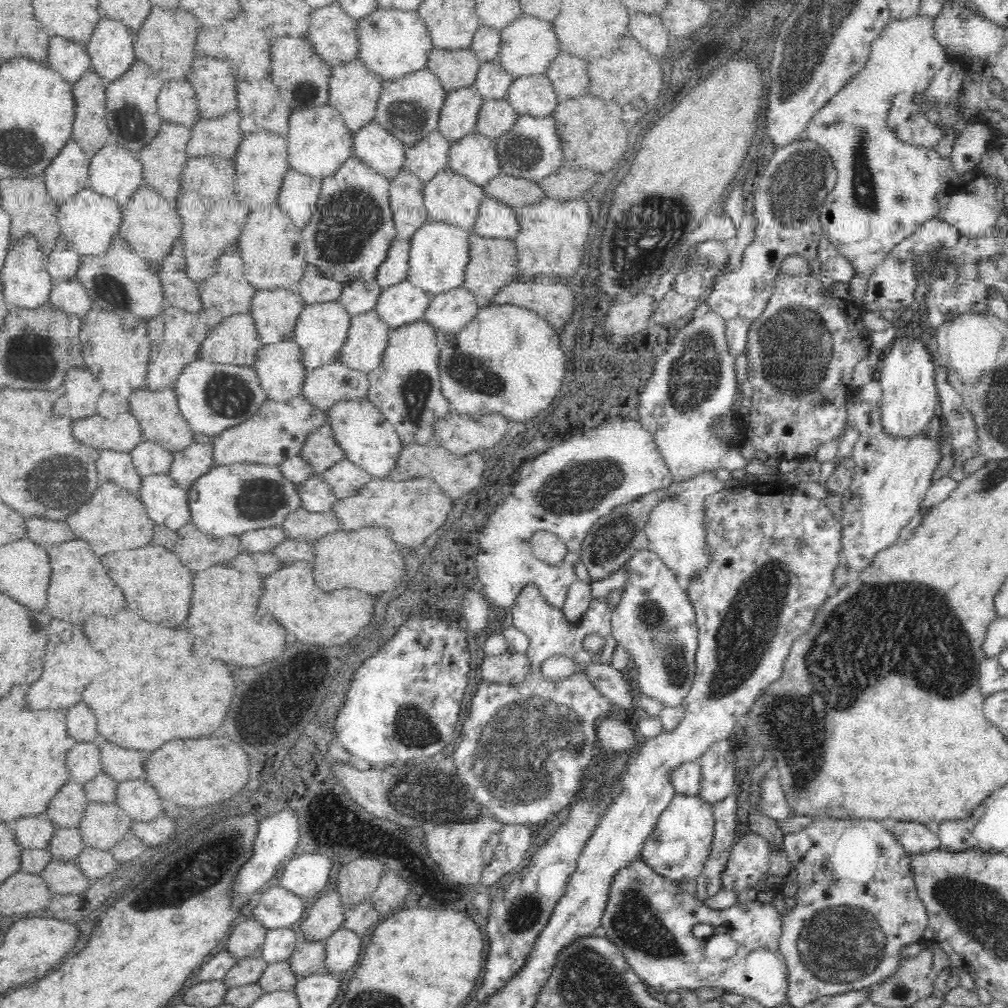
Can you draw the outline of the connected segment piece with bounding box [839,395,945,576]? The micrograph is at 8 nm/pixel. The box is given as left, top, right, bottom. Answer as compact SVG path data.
M854 395L847 399L846 415L845 426L860 432L849 459L854 477L841 499L842 546L839 555L853 576L865 571L878 552L899 542L902 528L919 512L932 474L945 451L940 450L940 444L934 439L935 427L914 439L891 439L883 431L878 404L859 400Z

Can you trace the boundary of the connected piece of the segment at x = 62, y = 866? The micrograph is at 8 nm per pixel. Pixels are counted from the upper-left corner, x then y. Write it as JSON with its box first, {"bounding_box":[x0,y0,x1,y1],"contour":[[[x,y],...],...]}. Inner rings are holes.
{"bounding_box":[39,860,88,894],"contour":[[[50,860],[39,873],[52,894],[79,894],[88,886],[88,880],[73,862]]]}

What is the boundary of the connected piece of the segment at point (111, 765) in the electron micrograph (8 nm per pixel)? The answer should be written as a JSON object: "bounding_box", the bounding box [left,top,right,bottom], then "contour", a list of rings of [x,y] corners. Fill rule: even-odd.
{"bounding_box":[94,741,149,781],"contour":[[[94,741],[99,750],[102,772],[110,775],[114,781],[143,779],[143,762],[149,757],[149,751],[138,751],[119,747],[114,743]]]}

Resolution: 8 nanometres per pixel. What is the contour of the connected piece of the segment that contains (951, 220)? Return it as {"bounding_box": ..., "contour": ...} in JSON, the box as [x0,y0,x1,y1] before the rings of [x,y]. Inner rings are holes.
{"bounding_box":[807,14,1003,278],"contour":[[[913,14],[907,19],[895,19],[894,22],[885,26],[885,30],[881,32],[880,36],[872,43],[872,50],[870,52],[870,58],[866,62],[866,66],[862,68],[861,72],[850,80],[850,82],[842,88],[838,94],[830,100],[827,101],[827,104],[824,109],[817,112],[817,115],[813,117],[813,120],[809,123],[807,127],[809,139],[814,140],[817,144],[820,144],[823,148],[826,148],[828,155],[832,158],[832,164],[834,168],[837,169],[837,182],[834,186],[834,189],[826,196],[824,202],[819,208],[819,224],[821,225],[820,232],[822,233],[823,238],[831,242],[837,249],[840,255],[844,256],[854,267],[855,276],[858,278],[869,278],[875,270],[875,267],[878,264],[884,261],[884,258],[889,254],[889,252],[896,248],[897,244],[904,240],[906,237],[915,235],[916,229],[928,222],[930,219],[938,218],[952,226],[955,226],[959,233],[962,236],[968,238],[982,238],[987,233],[992,231],[992,228],[997,227],[996,222],[1000,218],[1000,211],[1003,207],[996,200],[996,190],[998,190],[1000,185],[1000,178],[998,176],[990,176],[986,174],[986,178],[978,172],[976,172],[976,166],[974,170],[968,170],[964,173],[961,173],[954,167],[951,158],[944,158],[940,152],[936,152],[936,149],[928,149],[925,147],[918,147],[917,145],[909,145],[904,141],[900,141],[892,130],[889,128],[888,117],[889,111],[893,106],[892,100],[898,95],[906,94],[909,97],[912,97],[916,94],[922,94],[925,87],[929,85],[929,82],[934,78],[934,75],[942,65],[947,62],[947,55],[943,48],[937,43],[937,40],[933,37],[933,30],[931,30],[931,24],[933,21],[932,16],[920,16]],[[968,176],[970,176],[970,200],[957,200],[954,199],[960,192],[960,188],[964,188],[964,184],[968,182]]]}

